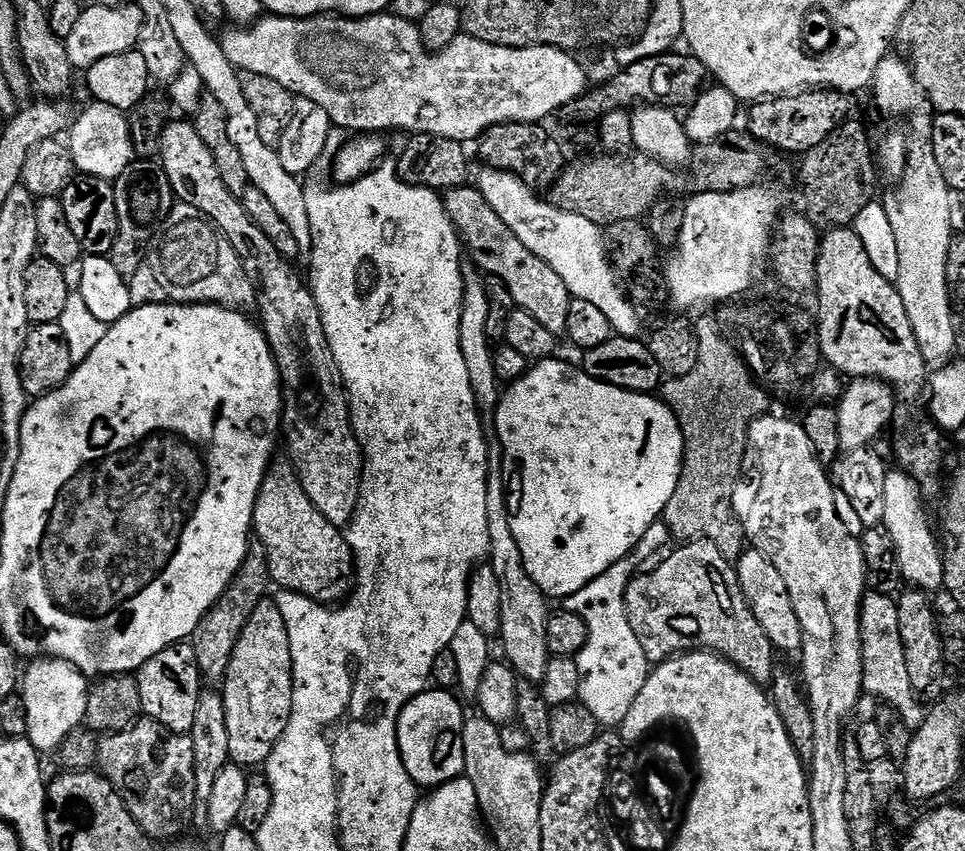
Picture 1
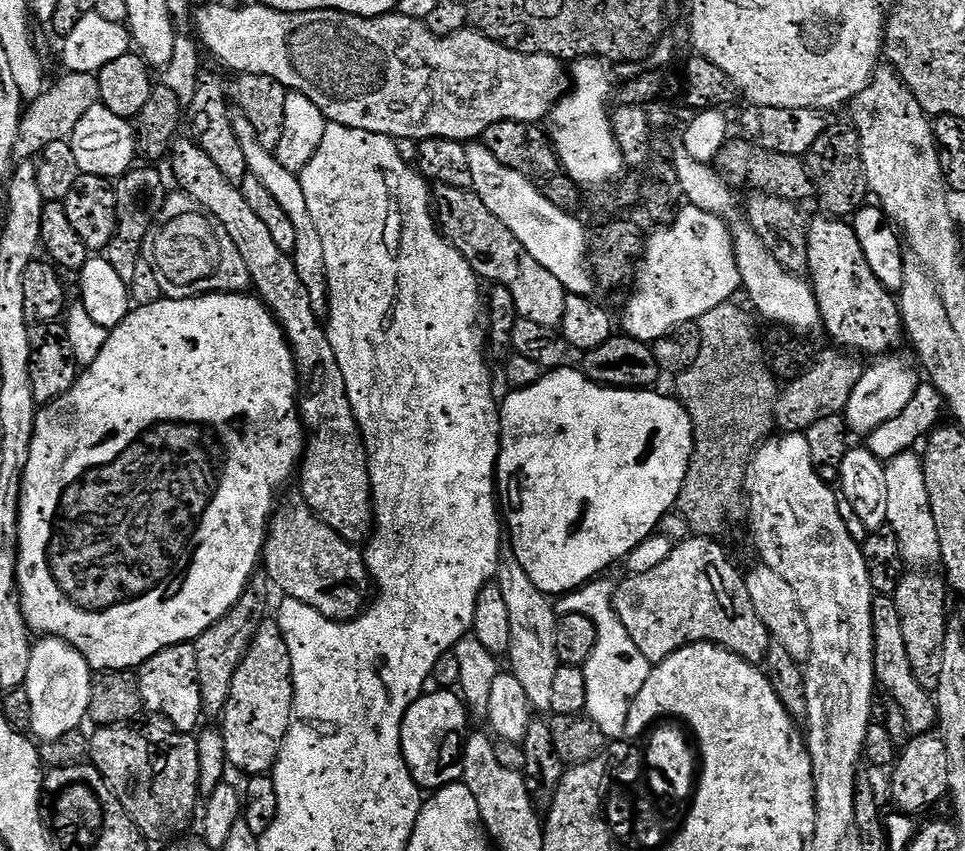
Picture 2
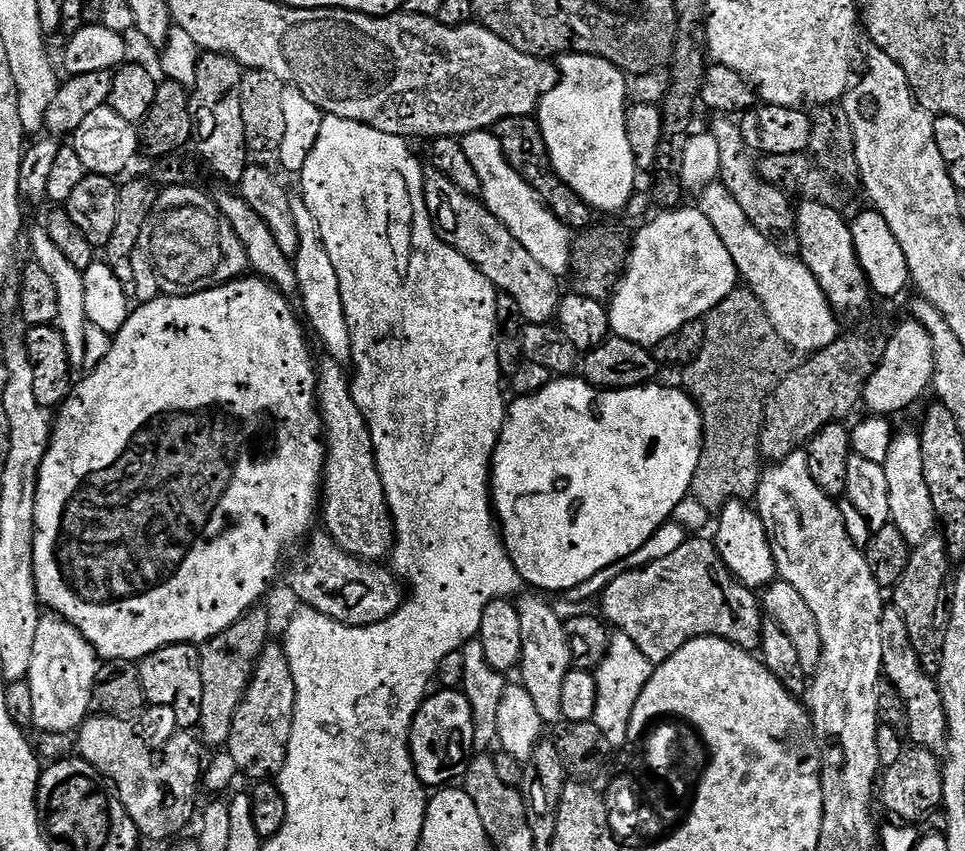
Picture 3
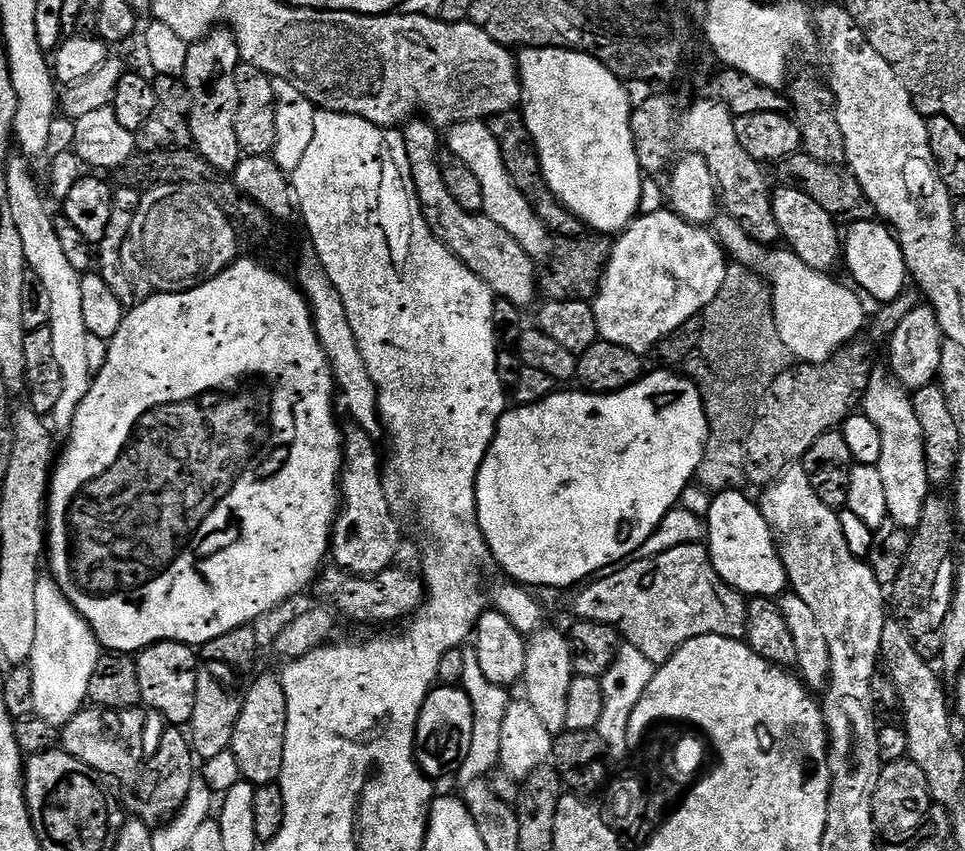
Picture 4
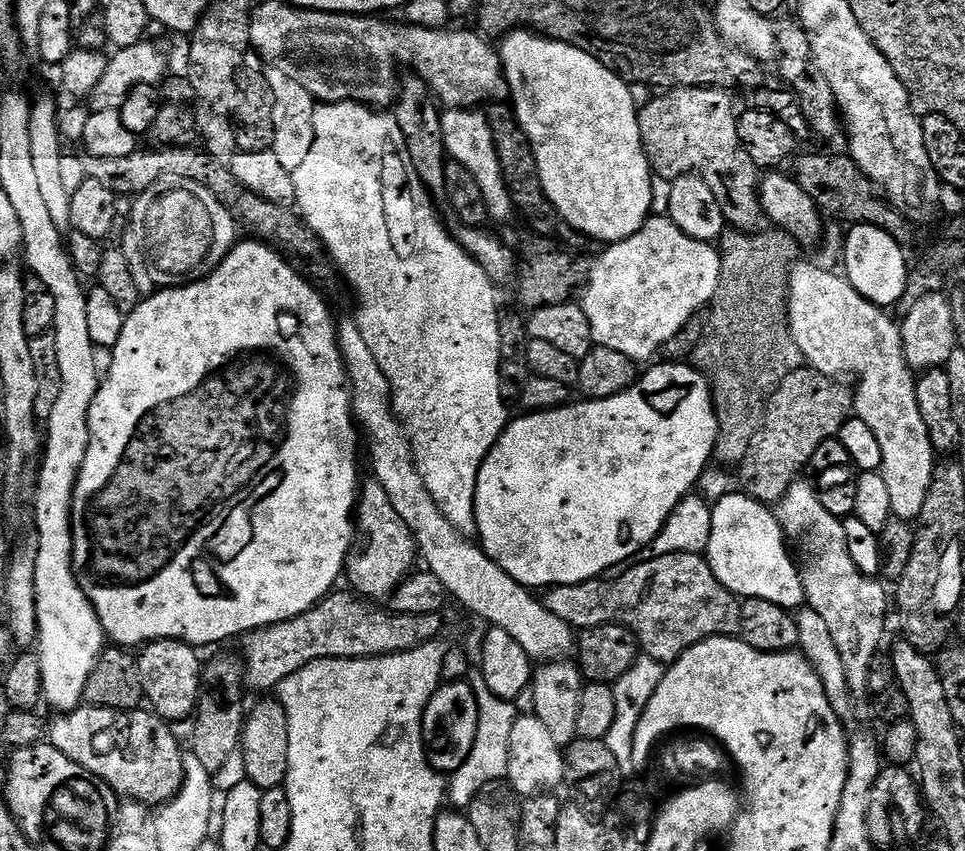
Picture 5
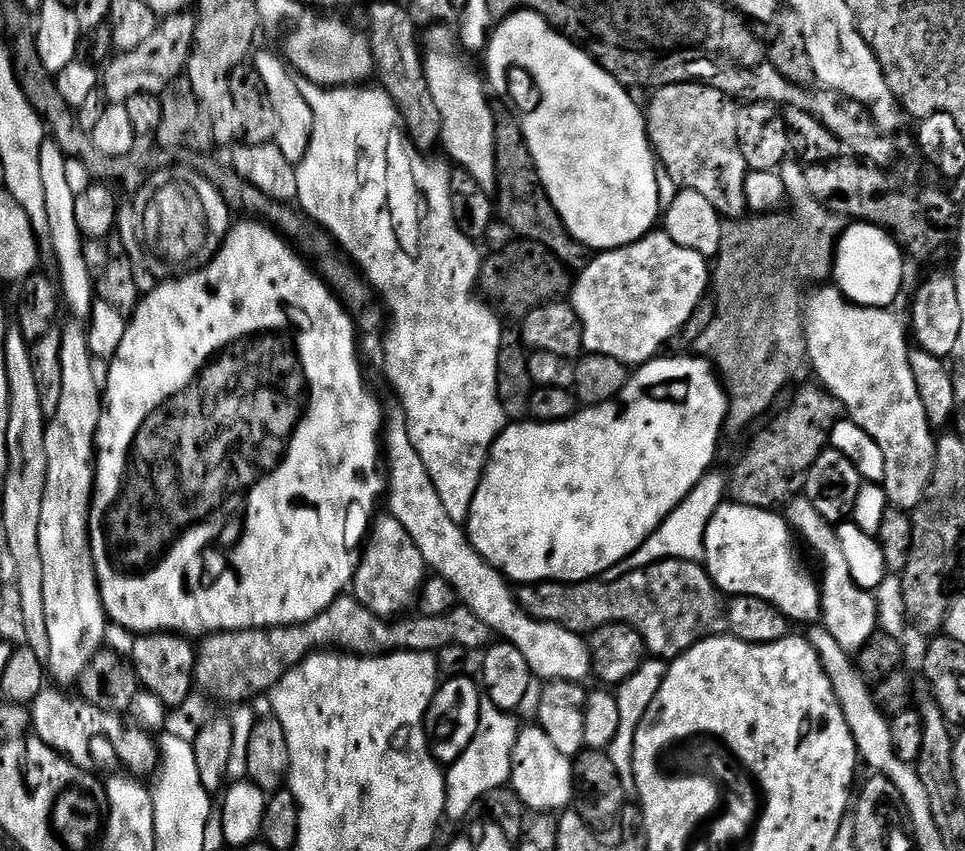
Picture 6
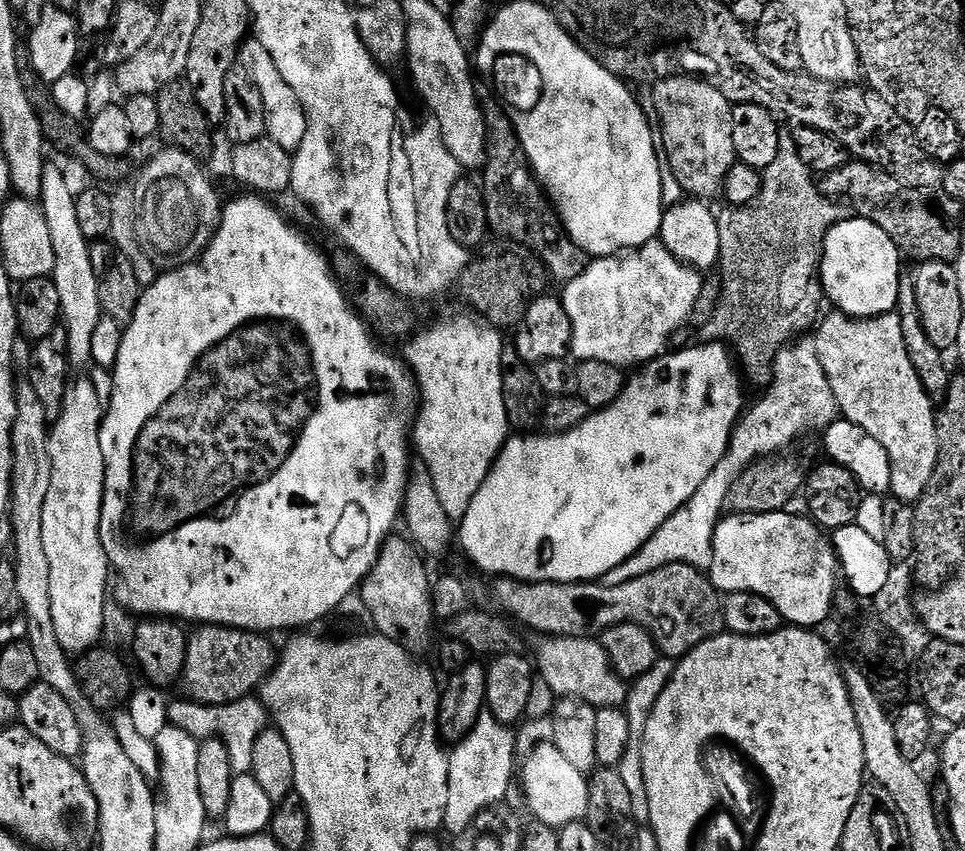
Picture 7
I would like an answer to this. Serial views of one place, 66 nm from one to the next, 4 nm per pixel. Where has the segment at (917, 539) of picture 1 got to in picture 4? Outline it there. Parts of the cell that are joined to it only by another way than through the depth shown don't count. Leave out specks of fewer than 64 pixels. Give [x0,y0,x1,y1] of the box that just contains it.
[862,378,930,530]

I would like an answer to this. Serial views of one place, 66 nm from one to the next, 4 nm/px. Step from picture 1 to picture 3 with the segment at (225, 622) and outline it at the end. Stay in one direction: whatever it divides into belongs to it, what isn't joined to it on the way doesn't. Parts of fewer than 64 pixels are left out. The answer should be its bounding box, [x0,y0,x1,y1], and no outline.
[198,606,270,750]

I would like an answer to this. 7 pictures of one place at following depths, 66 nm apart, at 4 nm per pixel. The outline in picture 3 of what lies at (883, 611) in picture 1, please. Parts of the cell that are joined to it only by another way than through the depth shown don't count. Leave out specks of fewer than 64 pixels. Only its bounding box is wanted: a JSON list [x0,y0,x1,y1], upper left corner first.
[882,606,947,749]

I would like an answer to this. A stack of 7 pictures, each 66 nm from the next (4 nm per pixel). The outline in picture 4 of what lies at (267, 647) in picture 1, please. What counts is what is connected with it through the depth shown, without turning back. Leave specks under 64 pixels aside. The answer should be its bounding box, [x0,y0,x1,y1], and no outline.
[230,675,288,786]

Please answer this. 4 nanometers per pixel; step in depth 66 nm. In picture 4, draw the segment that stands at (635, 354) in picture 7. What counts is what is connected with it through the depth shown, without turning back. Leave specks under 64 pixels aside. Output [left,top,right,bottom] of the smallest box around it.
[591,210,729,354]

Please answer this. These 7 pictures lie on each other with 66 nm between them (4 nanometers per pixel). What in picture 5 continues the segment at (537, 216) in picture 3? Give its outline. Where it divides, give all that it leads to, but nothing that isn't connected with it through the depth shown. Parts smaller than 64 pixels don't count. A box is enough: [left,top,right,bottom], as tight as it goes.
[440,108,514,221]

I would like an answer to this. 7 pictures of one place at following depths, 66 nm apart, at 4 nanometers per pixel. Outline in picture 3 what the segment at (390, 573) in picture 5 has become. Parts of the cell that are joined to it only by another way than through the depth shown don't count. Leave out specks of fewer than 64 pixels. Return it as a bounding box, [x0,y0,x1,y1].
[316,358,392,562]

